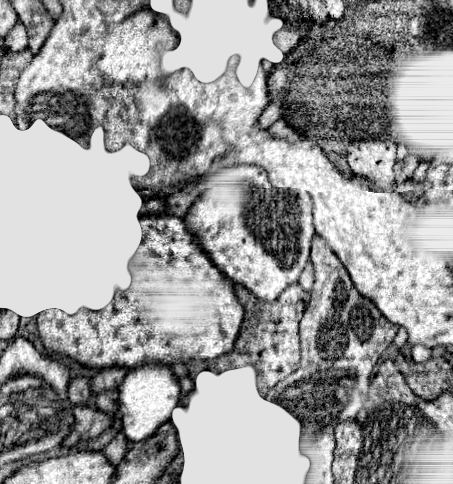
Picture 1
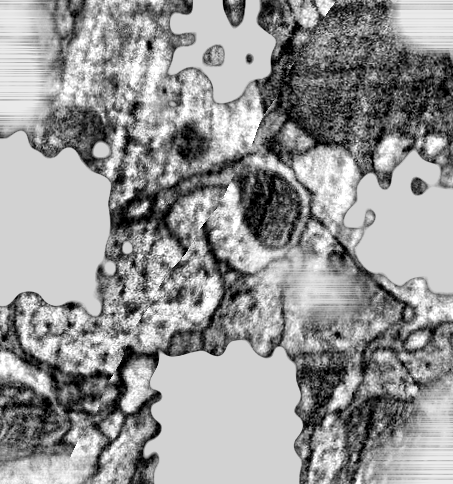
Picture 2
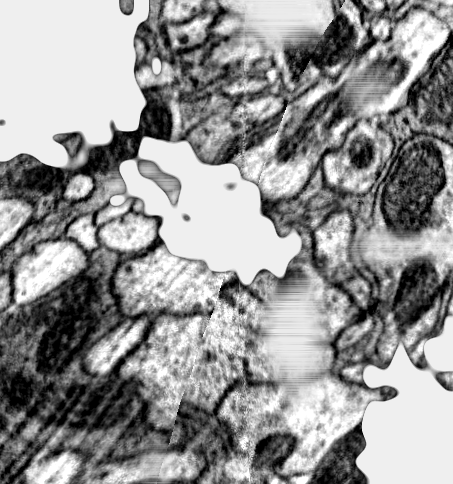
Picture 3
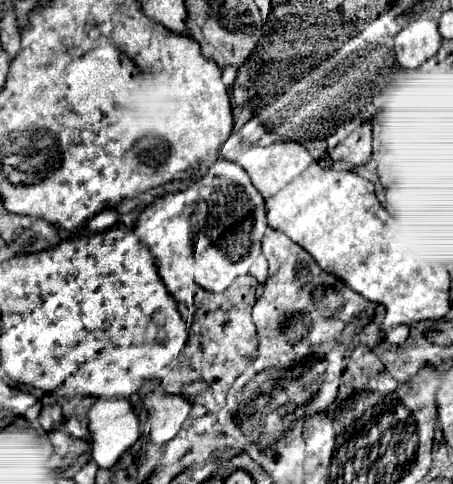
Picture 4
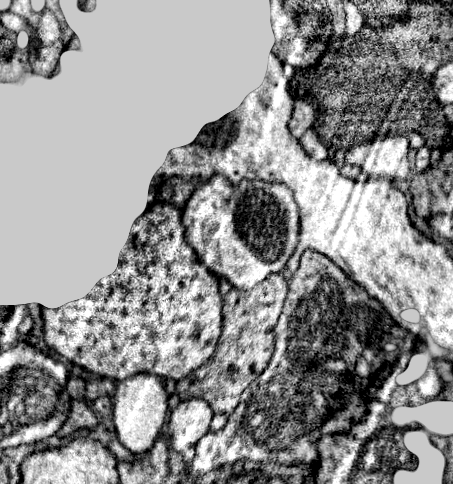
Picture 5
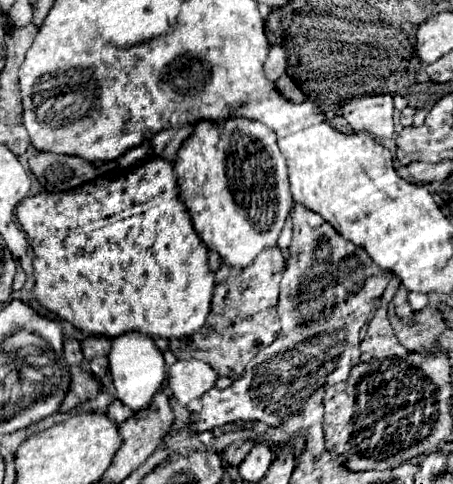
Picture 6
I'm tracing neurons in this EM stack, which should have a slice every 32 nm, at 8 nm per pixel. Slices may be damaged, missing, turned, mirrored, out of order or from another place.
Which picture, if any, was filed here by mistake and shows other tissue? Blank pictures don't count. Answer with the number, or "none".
3

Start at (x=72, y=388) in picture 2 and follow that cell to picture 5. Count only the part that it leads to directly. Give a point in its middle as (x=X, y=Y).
(x=75, y=389)

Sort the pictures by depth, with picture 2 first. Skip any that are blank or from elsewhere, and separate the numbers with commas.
2, 4, 1, 6, 5

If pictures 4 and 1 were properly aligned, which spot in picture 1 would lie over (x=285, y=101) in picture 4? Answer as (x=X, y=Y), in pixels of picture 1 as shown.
(x=311, y=108)

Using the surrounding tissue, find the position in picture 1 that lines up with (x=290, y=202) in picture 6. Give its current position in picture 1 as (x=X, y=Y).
(x=311, y=238)

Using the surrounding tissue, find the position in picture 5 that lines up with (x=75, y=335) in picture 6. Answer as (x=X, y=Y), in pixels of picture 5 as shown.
(x=83, y=374)

